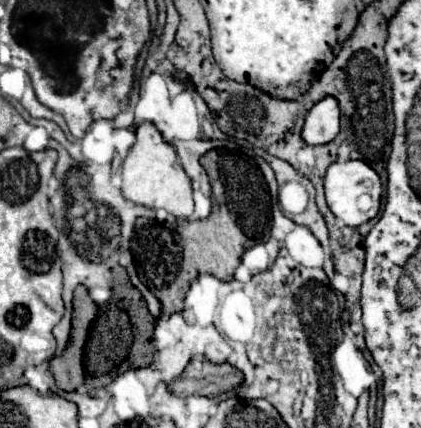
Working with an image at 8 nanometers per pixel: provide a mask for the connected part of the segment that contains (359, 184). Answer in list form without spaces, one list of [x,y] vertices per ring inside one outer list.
[[[348,160],[348,162],[334,162],[328,166],[324,174],[324,194],[328,208],[336,218],[340,218],[346,226],[358,228],[360,224],[368,222],[378,214],[380,208],[380,194],[382,184],[378,174],[360,160]]]

